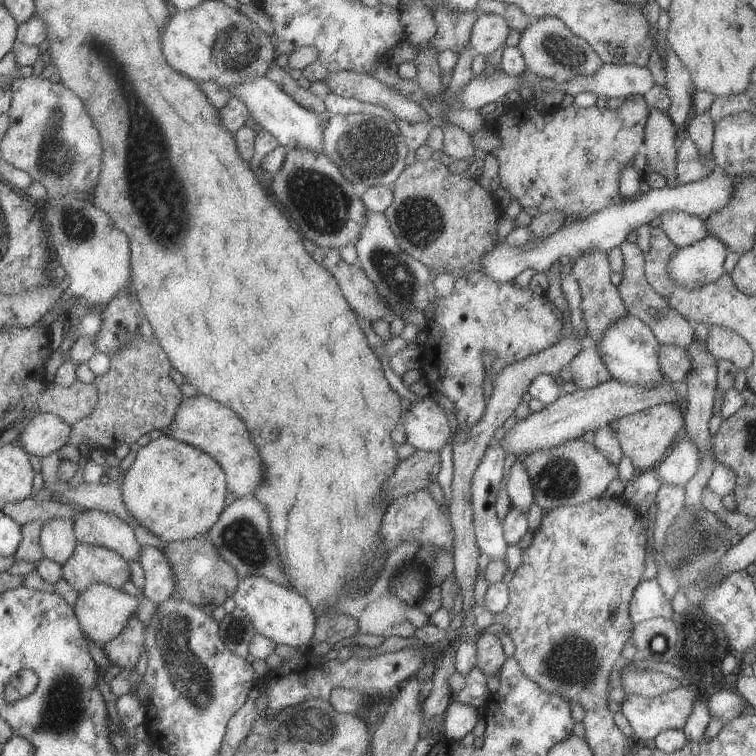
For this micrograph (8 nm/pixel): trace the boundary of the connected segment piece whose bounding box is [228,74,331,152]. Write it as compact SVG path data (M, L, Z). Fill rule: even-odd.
M266 74L246 80L242 84L234 84L228 86L231 96L240 98L244 104L247 104L248 112L254 121L262 130L270 132L278 139L280 145L286 148L306 148L312 152L324 151L324 128L330 120L331 112L326 111L322 114L310 112L306 108L302 108L301 104L294 102L291 96L288 96L274 80L270 80Z

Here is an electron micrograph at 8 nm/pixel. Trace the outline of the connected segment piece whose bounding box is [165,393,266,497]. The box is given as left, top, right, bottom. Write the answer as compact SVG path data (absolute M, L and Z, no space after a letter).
M201 393L185 397L174 414L172 424L165 432L166 435L201 448L212 456L225 472L227 492L231 492L237 497L254 495L256 488L262 484L266 466L262 464L262 458L258 456L254 442L250 440L246 424L238 418L238 414L234 410L220 404L217 400Z

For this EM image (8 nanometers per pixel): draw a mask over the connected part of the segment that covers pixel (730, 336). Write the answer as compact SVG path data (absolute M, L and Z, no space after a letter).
M718 325L710 326L705 345L714 358L728 360L739 370L745 371L752 364L750 344L735 330Z

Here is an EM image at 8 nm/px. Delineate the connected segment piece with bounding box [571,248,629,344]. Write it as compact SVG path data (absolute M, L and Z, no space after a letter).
M590 248L590 250L584 250L584 254L580 254L572 262L572 276L576 278L581 288L582 316L587 326L587 334L590 343L595 344L598 340L602 340L602 336L610 328L610 324L614 324L616 320L626 316L629 312L626 310L617 286L610 281L612 271L608 262L608 252Z

